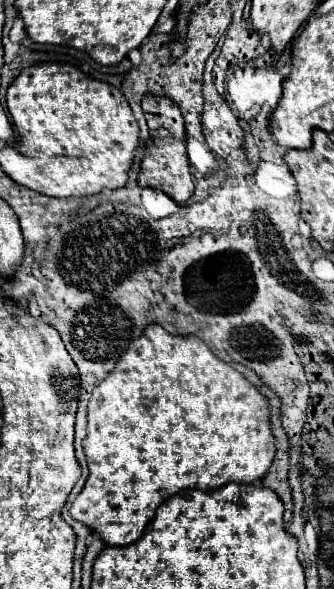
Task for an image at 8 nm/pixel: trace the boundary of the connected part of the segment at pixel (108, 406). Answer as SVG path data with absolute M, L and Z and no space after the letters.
M149 325L145 329L145 333L139 339L135 339L131 343L131 347L127 349L127 353L117 361L117 365L109 373L109 377L103 379L93 389L87 417L89 417L89 427L87 427L87 435L83 439L83 451L85 451L85 457L89 463L89 477L87 477L83 491L75 497L69 513L75 521L91 527L103 539L103 543L107 543L111 547L125 547L125 545L135 543L143 535L143 529L151 521L151 517L155 517L157 507L163 501L167 501L167 497L171 497L183 489L213 491L213 489L219 489L227 483L247 483L249 485L249 483L261 479L267 473L267 469L271 467L271 461L273 461L275 451L277 451L275 443L273 443L271 429L269 429L267 399L241 373L237 373L233 367L229 367L227 363L217 359L199 337L175 337L175 335L169 335L159 325Z

